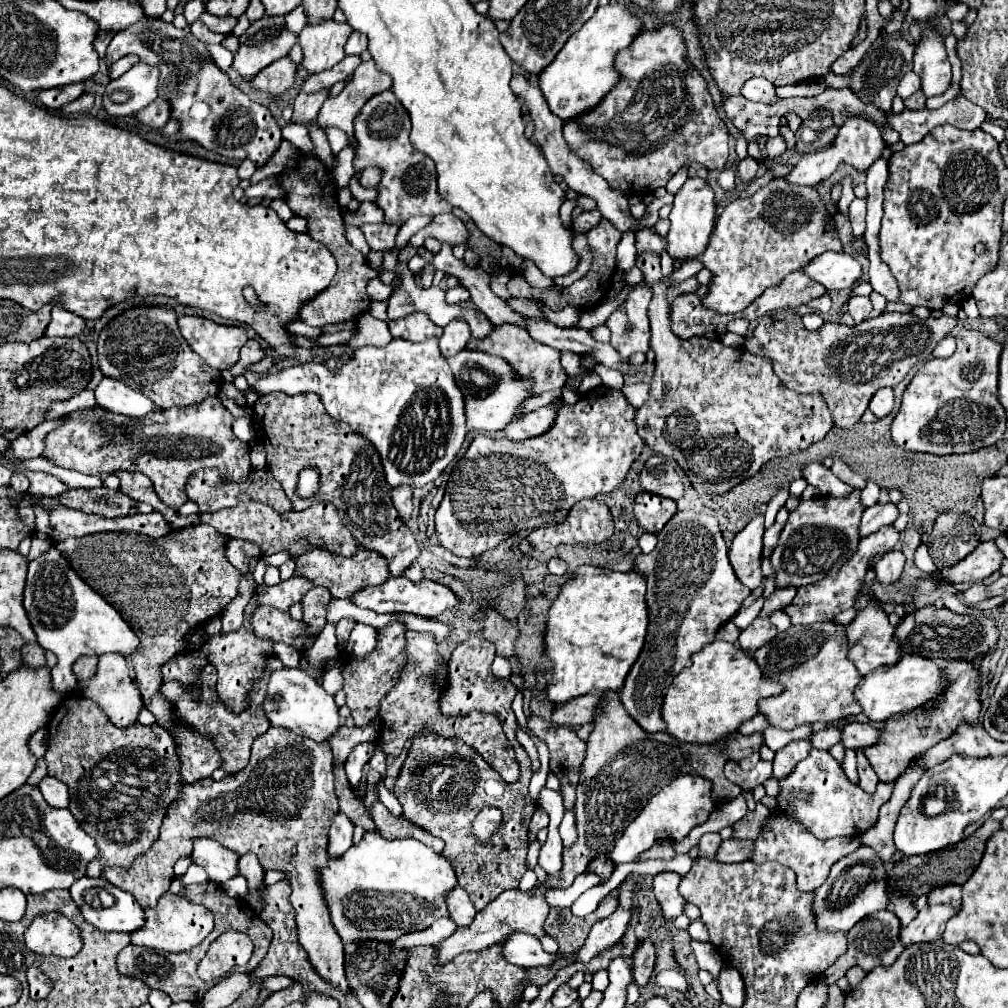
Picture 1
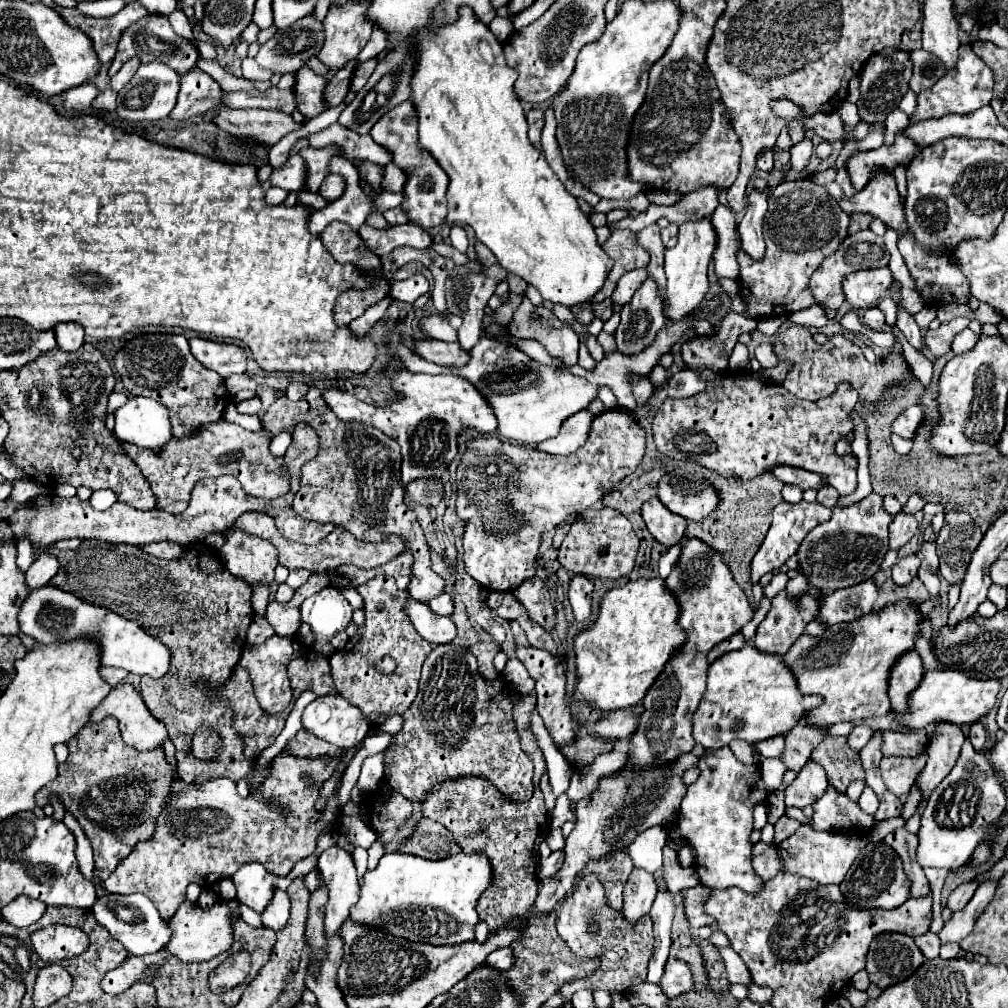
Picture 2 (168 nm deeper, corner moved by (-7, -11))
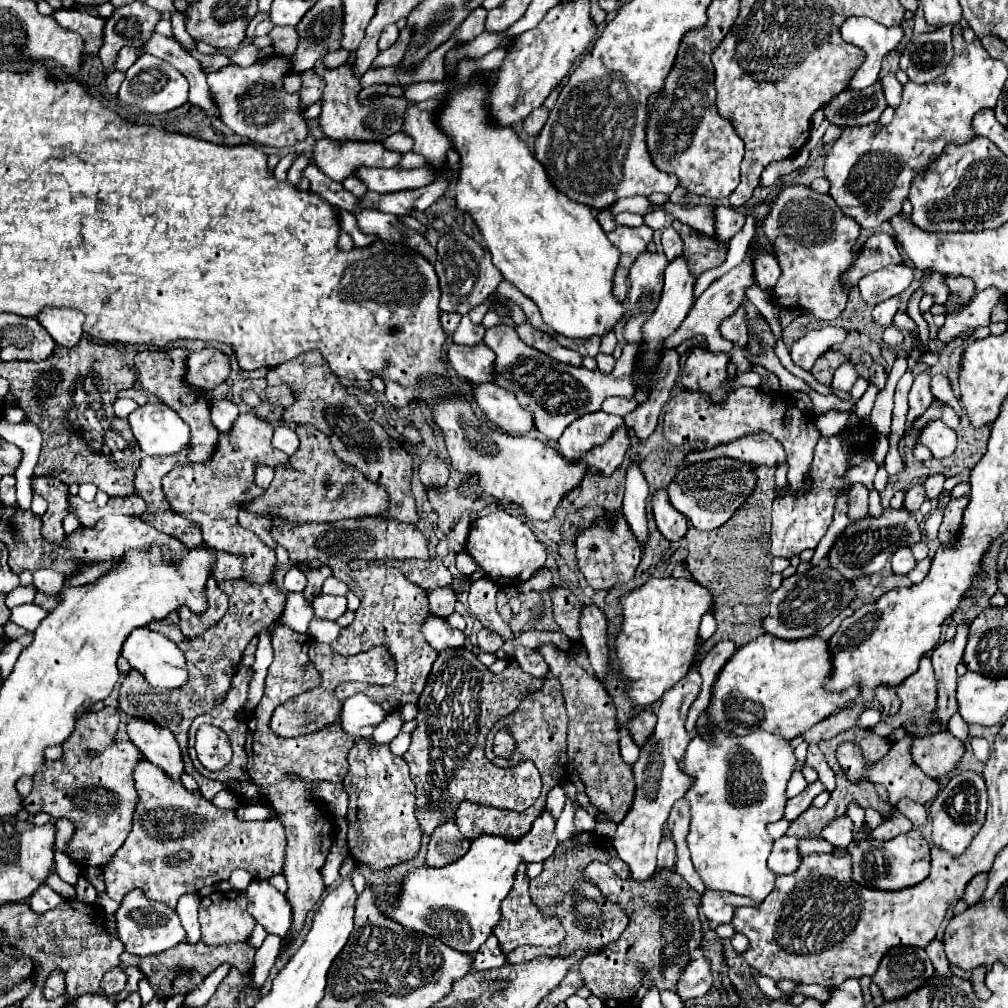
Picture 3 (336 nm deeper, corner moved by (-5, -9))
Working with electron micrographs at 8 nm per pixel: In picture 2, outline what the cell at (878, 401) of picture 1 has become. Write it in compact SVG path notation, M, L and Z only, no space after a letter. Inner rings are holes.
M908 406L892 422L892 432L898 434L898 436L902 436L902 438L912 438L914 436L914 430L920 424L920 420L922 420L920 406Z

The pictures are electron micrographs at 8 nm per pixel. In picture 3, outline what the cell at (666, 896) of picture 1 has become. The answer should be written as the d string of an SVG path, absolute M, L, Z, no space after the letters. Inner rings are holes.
M712 890L704 892L702 896L702 910L706 918L712 922L712 926L730 922L734 918L734 910L740 906L748 906L748 904L758 904L758 902L740 898L740 896L732 896L728 892L712 892Z

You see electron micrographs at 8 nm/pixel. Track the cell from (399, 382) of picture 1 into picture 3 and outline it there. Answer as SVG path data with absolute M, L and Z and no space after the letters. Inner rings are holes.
M496 384L474 386L474 400L488 416L488 420L492 420L506 432L526 436L532 430L536 430L532 414L518 404L512 392L498 388Z

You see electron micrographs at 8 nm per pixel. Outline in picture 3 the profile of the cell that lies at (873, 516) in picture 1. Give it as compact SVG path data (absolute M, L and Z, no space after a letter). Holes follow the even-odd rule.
M936 474L936 476L930 476L930 478L924 482L924 488L926 488L928 500L938 498L938 494L940 494L942 488L944 488L944 480L946 480L944 474Z

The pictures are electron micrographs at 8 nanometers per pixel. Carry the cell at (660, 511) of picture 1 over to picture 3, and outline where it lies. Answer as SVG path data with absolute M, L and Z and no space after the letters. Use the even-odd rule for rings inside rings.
M658 490L652 496L652 512L654 512L654 520L656 520L658 530L670 542L676 542L676 540L680 540L686 534L686 530L688 530L688 518L684 514L680 514L670 504L666 490Z

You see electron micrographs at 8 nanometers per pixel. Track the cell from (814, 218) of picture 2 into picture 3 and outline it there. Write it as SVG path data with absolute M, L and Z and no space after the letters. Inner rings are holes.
M788 186L774 200L774 208L768 214L768 220L764 220L764 232L768 232L768 240L776 244L776 254L782 270L780 280L772 292L774 304L792 310L808 310L820 320L834 320L848 302L848 288L840 282L840 276L854 262L854 244L860 236L860 226L840 212L830 194L818 194L806 186Z

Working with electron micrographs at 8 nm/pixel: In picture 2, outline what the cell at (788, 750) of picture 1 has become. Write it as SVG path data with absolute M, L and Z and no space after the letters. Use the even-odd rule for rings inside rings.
M808 760L798 772L796 780L786 788L786 806L810 806L824 794L826 786L828 780L822 766L818 766L814 760Z

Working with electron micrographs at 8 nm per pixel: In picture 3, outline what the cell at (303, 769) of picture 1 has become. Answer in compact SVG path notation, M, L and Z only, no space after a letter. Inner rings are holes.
M148 760L134 768L132 778L138 792L132 832L112 860L102 866L106 892L112 900L122 902L124 894L140 888L148 900L176 908L182 894L196 894L204 886L228 880L236 868L244 868L254 880L280 874L286 848L286 832L280 822L240 822L234 810L220 810L212 802L188 792L182 784L168 782L160 768ZM176 850L190 850L192 858L172 868L164 858Z

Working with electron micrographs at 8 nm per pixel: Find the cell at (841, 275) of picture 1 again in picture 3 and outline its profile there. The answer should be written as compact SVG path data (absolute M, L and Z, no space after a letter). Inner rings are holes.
M900 264L896 268L882 268L858 282L860 294L868 304L880 304L880 300L902 294L914 280L914 268Z

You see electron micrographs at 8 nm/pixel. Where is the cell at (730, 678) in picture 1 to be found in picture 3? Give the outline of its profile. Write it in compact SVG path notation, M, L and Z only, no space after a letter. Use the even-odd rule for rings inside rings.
M762 634L758 640L738 648L726 662L716 684L712 686L710 706L704 714L700 714L696 730L710 736L708 724L712 722L716 728L736 732L738 736L754 730L782 734L788 740L802 736L820 720L844 710L858 696L858 686L852 686L840 694L824 690L830 676L832 654L828 640L822 640L820 636L782 640L772 634Z

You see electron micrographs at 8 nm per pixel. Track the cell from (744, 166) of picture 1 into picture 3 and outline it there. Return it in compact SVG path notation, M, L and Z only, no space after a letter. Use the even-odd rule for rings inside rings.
M768 254L756 256L756 280L758 280L758 286L768 296L774 290L778 276L780 276L780 268L778 268L778 260L774 256L768 256Z

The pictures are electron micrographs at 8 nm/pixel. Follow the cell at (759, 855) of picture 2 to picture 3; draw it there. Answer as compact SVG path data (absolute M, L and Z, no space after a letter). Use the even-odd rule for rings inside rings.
M784 836L774 842L772 854L768 858L768 868L772 868L772 872L776 876L792 874L798 870L800 862L802 862L798 842L800 842L800 838L796 838L796 836L788 836L788 838Z

